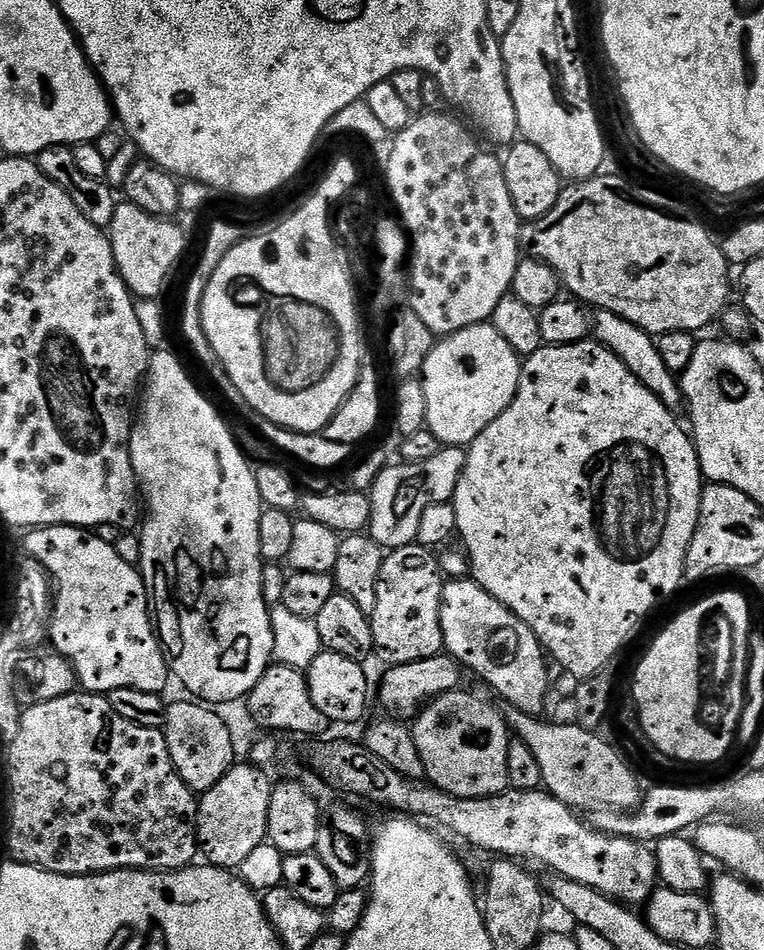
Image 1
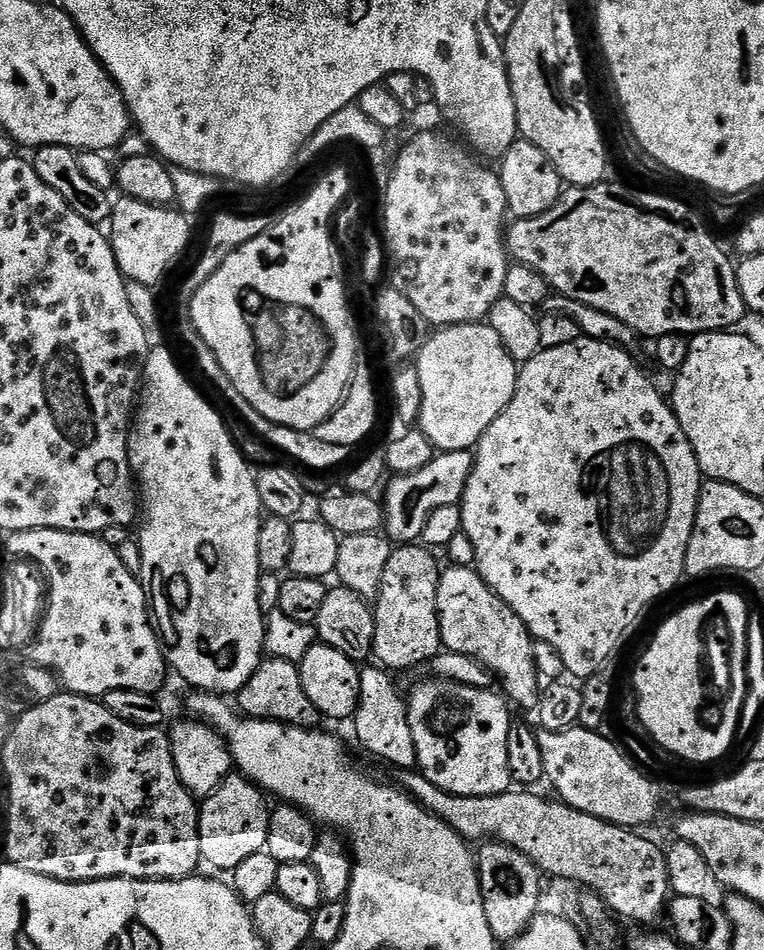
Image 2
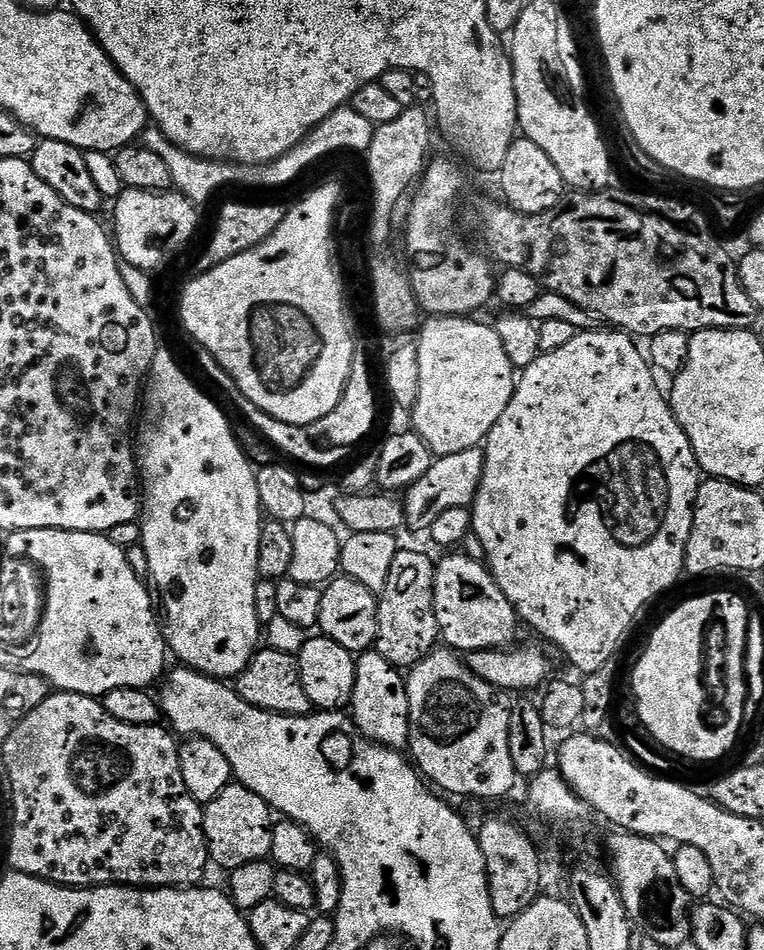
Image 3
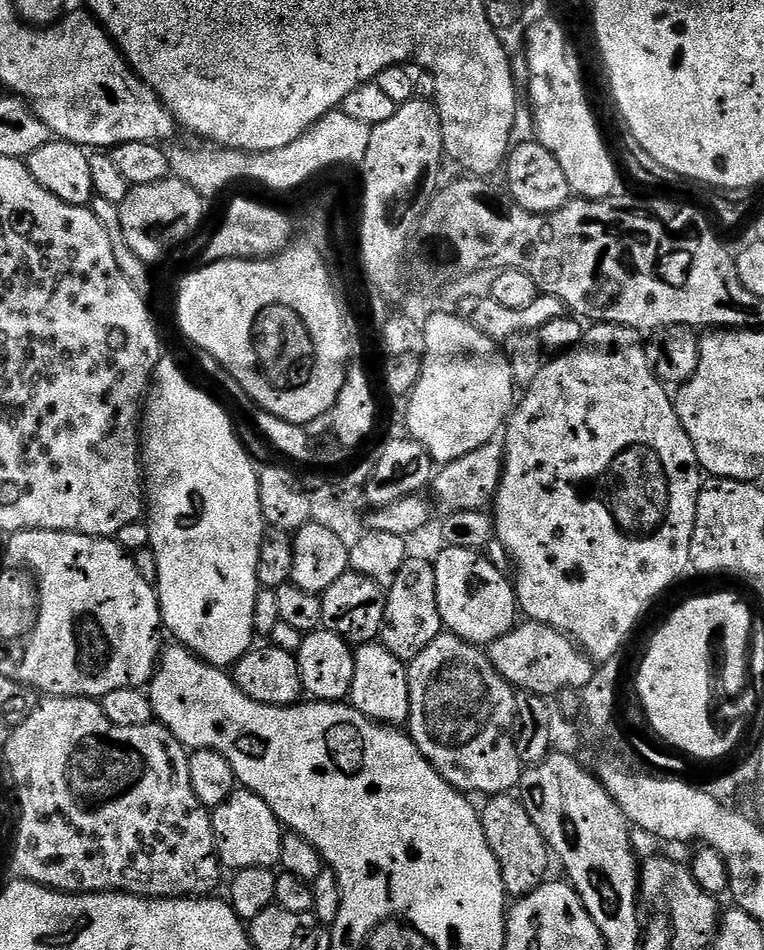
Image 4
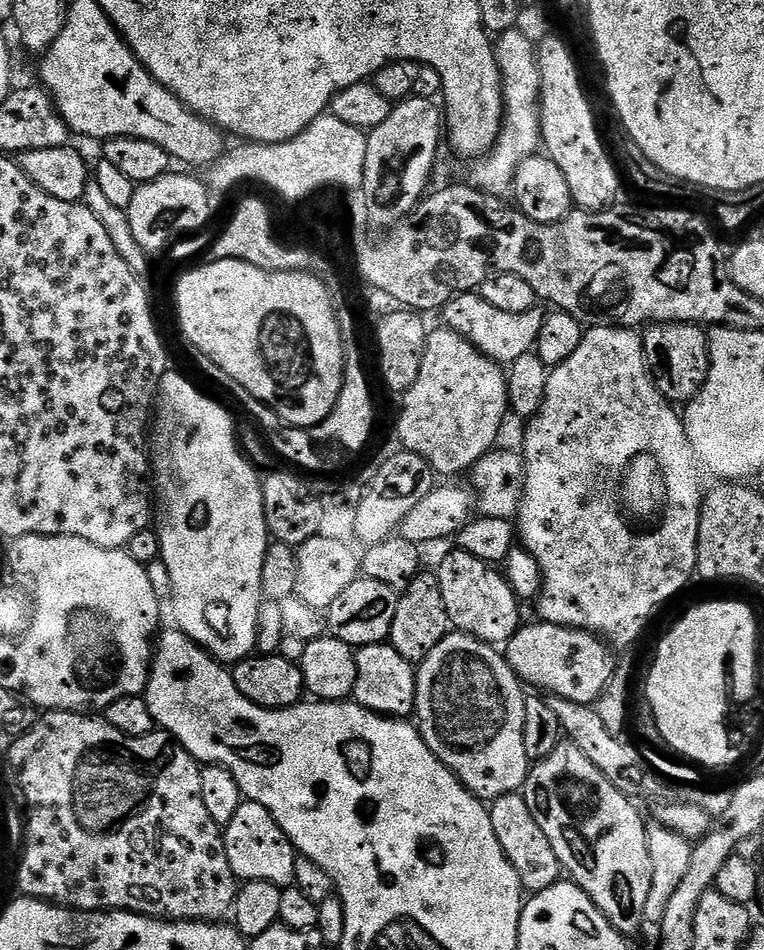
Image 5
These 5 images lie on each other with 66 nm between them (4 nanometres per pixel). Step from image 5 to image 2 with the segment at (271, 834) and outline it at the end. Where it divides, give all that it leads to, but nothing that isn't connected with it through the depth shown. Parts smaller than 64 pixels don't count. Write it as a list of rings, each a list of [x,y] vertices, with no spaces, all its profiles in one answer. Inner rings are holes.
[[[233,774],[224,779],[217,792],[203,797],[200,809],[200,854],[205,865],[213,864],[216,868],[231,870],[238,862],[246,862],[250,854],[265,851],[268,846],[268,817],[270,804],[267,804],[265,793],[243,774]]]

